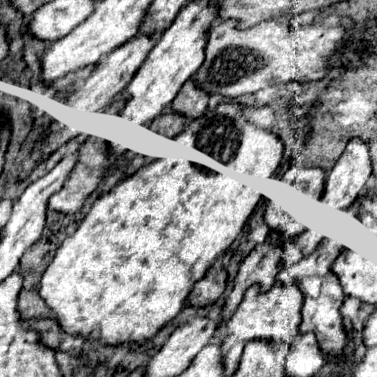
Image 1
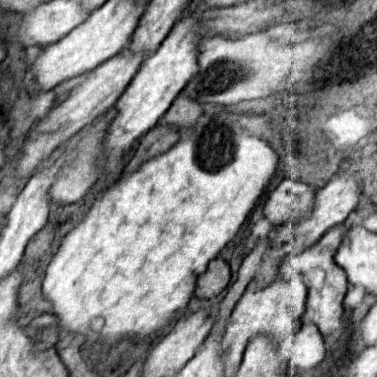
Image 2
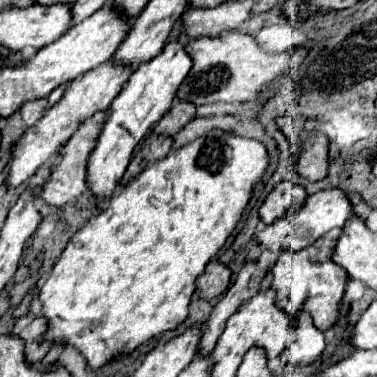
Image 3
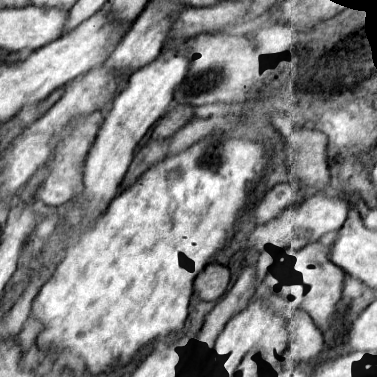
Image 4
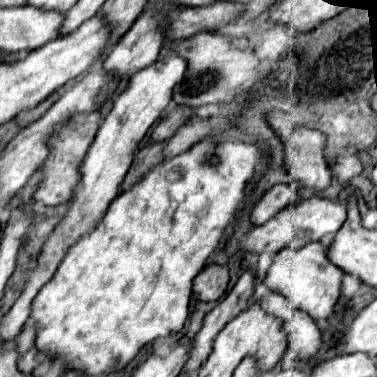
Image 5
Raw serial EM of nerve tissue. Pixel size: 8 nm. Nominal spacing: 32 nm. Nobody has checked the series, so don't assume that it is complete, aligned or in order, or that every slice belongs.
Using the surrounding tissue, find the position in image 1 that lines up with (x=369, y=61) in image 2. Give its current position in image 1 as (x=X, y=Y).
(x=373, y=52)

